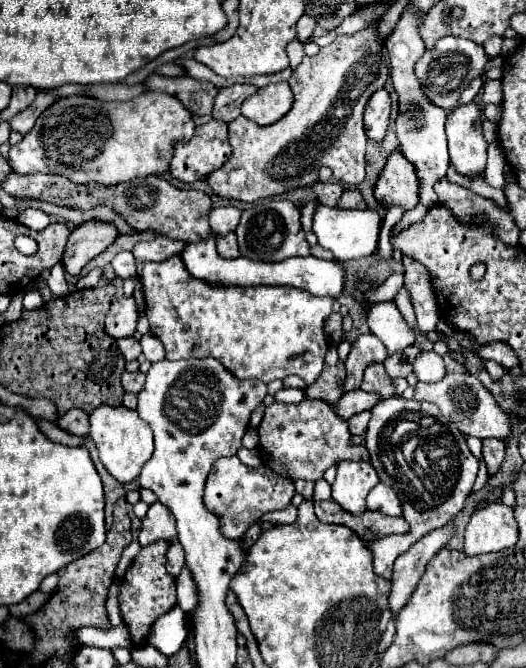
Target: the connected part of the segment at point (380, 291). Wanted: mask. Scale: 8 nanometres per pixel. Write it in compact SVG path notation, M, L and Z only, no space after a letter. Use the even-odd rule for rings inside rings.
M392 273L388 279L379 286L376 290L366 293L366 299L373 302L393 300L397 291L401 289L404 284L403 273Z

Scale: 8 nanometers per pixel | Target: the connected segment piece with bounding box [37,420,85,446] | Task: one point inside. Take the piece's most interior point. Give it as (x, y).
(50, 429)

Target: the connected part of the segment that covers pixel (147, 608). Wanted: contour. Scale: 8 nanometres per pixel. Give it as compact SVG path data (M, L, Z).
M157 541L151 543L149 547L141 547L137 557L133 559L133 563L129 565L123 583L119 587L119 607L121 607L121 617L123 623L129 629L131 635L131 643L133 647L143 647L147 643L151 625L155 623L157 617L161 617L163 613L167 613L177 597L175 597L175 577L167 573L165 569L165 553L169 549L167 541Z

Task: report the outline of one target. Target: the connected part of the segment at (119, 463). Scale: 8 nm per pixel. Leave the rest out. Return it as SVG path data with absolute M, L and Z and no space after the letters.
M105 405L97 407L91 413L89 423L91 423L89 437L95 441L99 459L105 465L105 469L121 483L133 481L153 453L153 433L149 425L143 419L139 419L137 411L125 407L105 407Z

